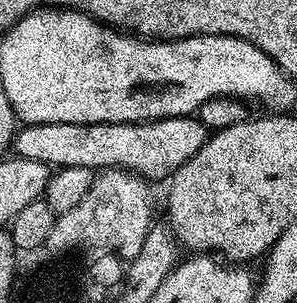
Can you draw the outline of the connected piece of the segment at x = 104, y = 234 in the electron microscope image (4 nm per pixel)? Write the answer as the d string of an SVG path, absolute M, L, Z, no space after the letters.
M108 167L92 178L91 188L73 209L56 214L48 239L56 246L70 247L72 243L120 246L120 260L130 261L141 253L141 245L151 232L151 191L148 180L125 167Z

